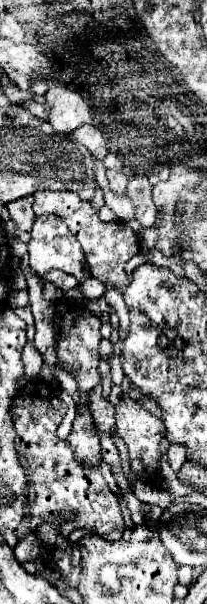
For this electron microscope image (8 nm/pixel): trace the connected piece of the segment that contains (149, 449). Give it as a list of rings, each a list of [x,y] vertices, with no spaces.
[[[122,394],[118,398],[118,406],[116,406],[116,428],[118,428],[118,434],[120,438],[124,440],[126,448],[128,448],[128,454],[130,454],[130,466],[132,466],[132,476],[138,478],[138,480],[152,480],[152,478],[158,478],[158,460],[160,460],[160,442],[166,434],[164,430],[164,424],[160,418],[152,416],[142,404],[138,404],[136,400],[128,398],[126,394]]]

